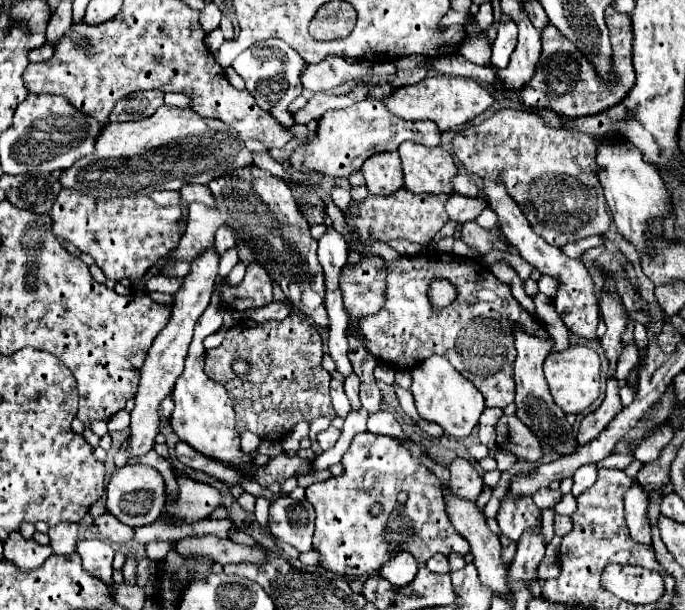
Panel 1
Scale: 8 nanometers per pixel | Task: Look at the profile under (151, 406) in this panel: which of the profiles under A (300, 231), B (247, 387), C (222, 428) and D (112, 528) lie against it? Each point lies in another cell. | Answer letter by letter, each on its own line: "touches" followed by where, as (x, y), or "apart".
A: touches (201, 253)
B: apart
C: touches (191, 340)
D: apart

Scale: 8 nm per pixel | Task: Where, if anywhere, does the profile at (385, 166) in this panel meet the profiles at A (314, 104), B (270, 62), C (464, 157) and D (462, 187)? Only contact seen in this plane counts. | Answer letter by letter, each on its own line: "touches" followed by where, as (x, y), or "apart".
A: apart
B: apart
C: apart
D: apart

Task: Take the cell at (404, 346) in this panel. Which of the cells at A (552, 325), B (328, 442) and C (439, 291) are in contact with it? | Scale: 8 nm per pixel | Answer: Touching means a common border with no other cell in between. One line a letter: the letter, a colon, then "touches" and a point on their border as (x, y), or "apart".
A: touches (541, 323)
B: apart
C: touches (448, 283)

